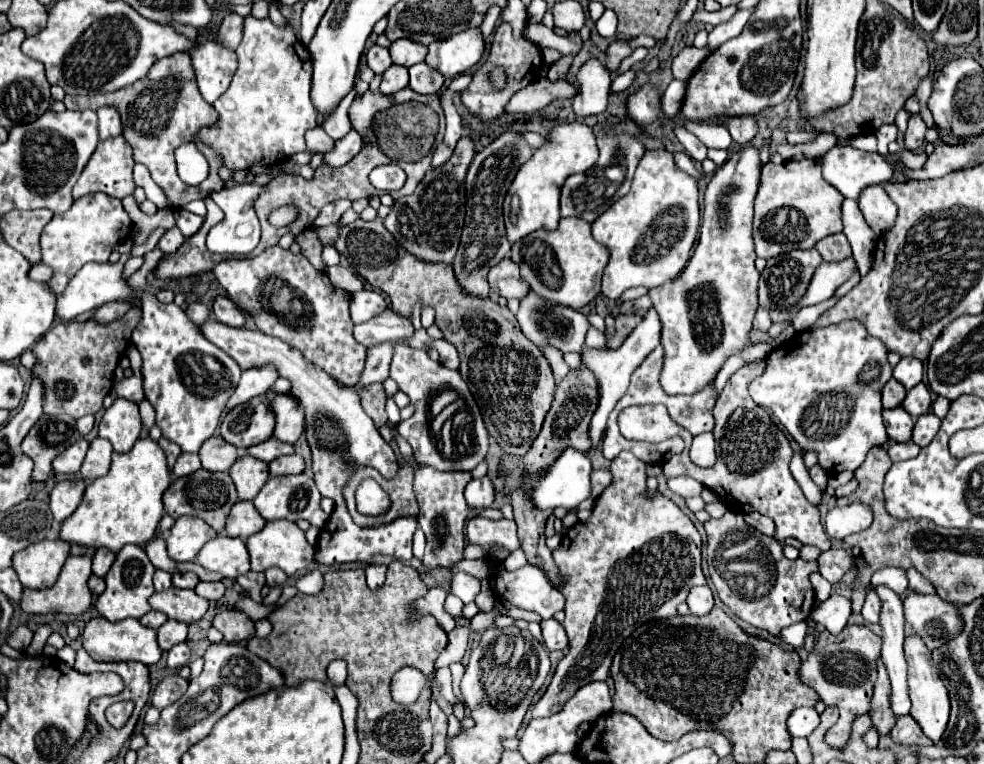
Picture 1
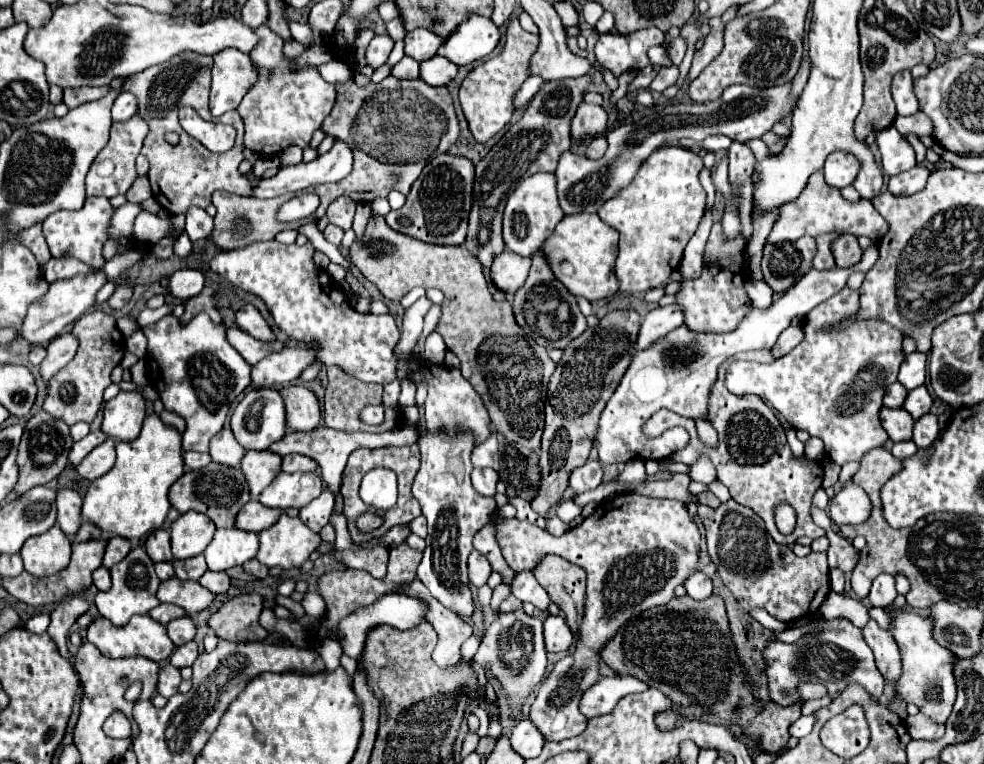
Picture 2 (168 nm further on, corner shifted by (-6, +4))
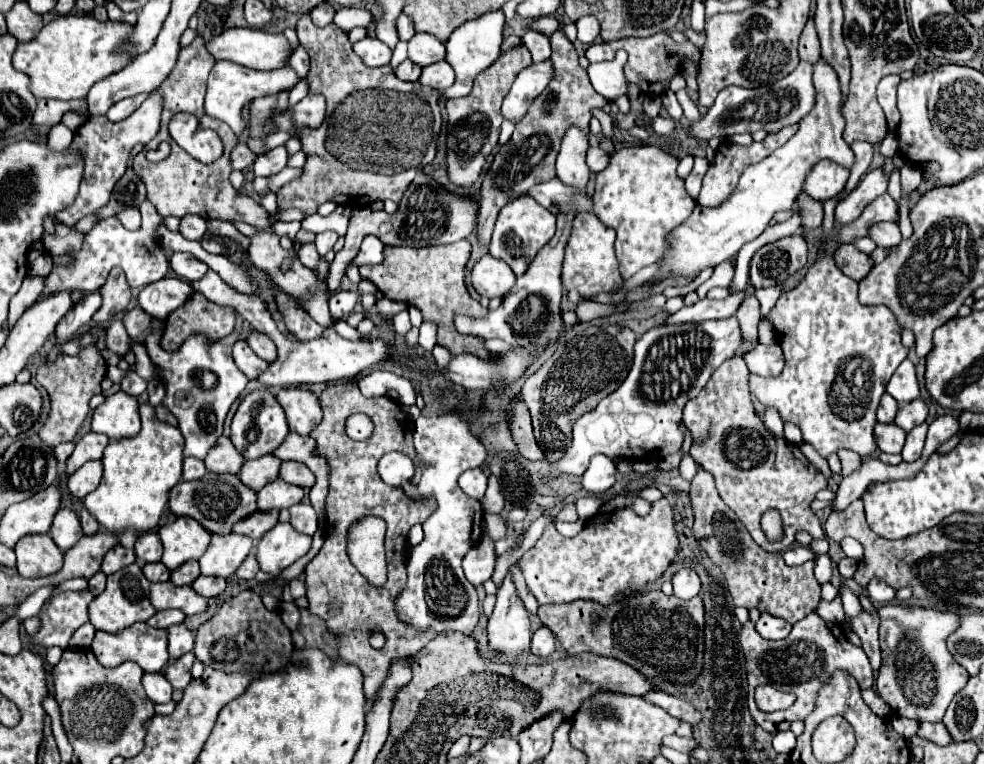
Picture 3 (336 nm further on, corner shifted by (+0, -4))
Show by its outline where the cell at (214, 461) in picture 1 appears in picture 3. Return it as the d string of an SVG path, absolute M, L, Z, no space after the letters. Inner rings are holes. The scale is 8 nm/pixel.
M221 436L217 444L209 450L205 458L205 466L209 472L215 472L215 474L225 474L225 472L237 474L243 466L243 458L241 454L237 454L231 440L227 436Z

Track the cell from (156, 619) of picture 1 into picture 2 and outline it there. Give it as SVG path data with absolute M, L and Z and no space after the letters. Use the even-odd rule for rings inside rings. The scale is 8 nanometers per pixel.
M159 604L155 610L149 612L149 616L151 616L153 620L161 622L161 624L169 624L171 620L181 618L181 616L185 616L185 614L187 614L187 612L183 612L183 608L175 606L175 604Z

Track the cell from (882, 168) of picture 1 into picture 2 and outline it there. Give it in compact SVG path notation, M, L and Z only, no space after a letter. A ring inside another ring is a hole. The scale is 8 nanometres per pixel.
M833 152L825 160L825 182L835 188L845 188L853 184L855 170L859 170L859 164L855 162L853 154L847 152Z

